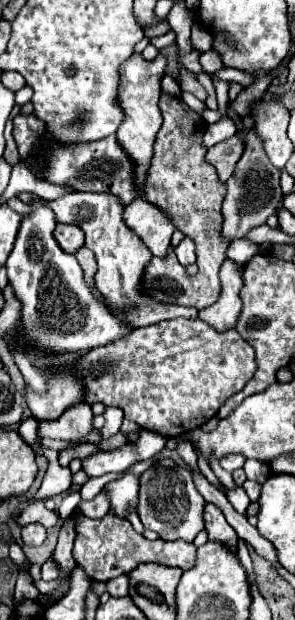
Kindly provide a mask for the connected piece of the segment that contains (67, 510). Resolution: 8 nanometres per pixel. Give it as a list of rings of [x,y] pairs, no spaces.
[[[77,491],[68,494],[63,499],[58,509],[59,515],[63,520],[66,520],[70,516],[72,510],[74,510],[74,508],[80,503],[80,498],[81,498],[80,492]]]

